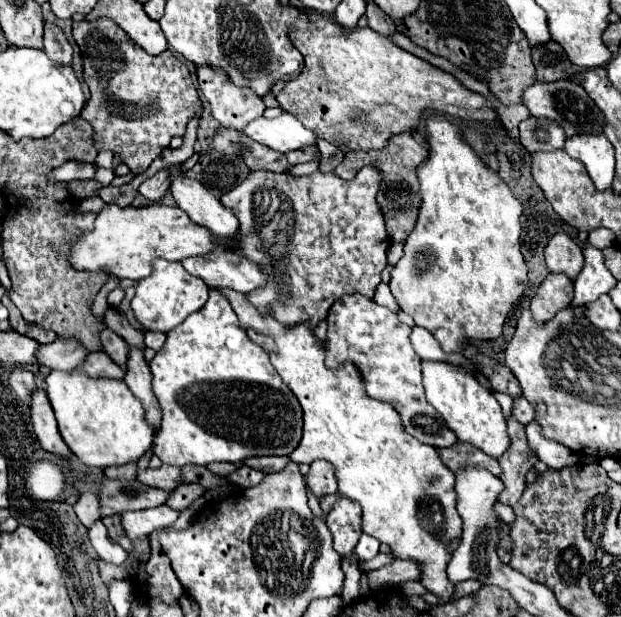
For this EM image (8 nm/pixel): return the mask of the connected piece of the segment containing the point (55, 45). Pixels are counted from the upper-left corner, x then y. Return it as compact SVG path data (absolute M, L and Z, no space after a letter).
M51 23L45 25L45 53L49 55L51 61L57 65L71 65L71 55L73 49L67 43L63 31Z

